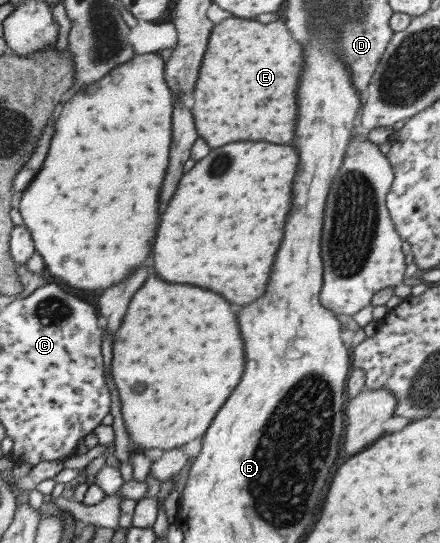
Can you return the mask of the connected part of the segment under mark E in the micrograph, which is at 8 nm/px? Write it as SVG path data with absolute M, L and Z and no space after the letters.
M225 19L215 25L191 109L199 137L213 149L233 141L289 143L297 121L295 95L301 69L303 49L291 37L285 23L273 21L263 25L259 21Z

